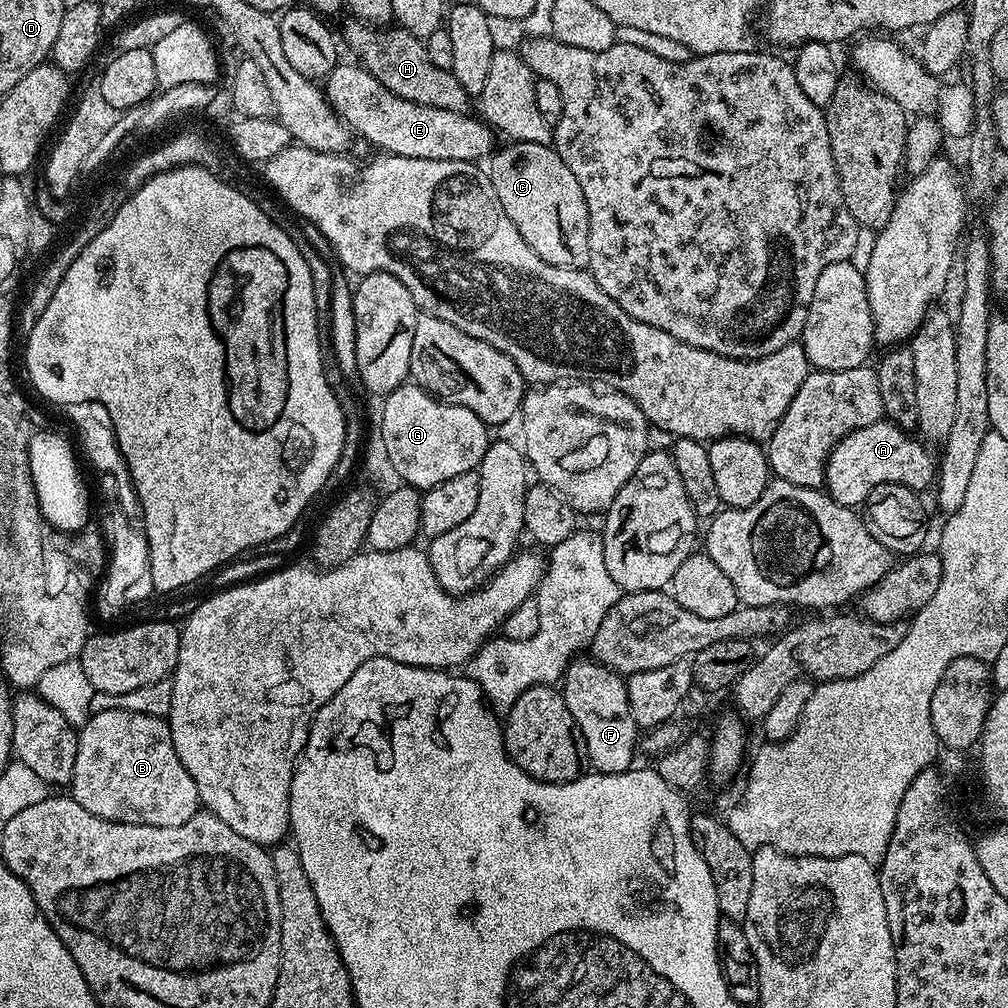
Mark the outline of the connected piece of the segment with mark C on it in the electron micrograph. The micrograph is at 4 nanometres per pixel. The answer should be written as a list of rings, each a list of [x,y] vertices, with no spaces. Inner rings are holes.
[[[518,140],[505,145],[491,157],[490,175],[494,194],[498,194],[506,218],[514,222],[526,246],[542,262],[559,268],[587,269],[590,262],[588,207],[578,178],[574,178],[570,166],[562,162],[552,144]]]

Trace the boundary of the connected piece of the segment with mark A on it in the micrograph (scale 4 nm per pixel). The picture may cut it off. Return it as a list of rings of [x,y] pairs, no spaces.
[[[881,418],[876,424],[866,426],[862,430],[854,430],[846,438],[839,440],[834,446],[834,450],[828,455],[828,464],[824,467],[824,488],[828,495],[834,502],[855,509],[857,506],[863,505],[867,501],[868,495],[883,484],[901,484],[911,488],[917,494],[923,493],[923,488],[930,487],[929,489],[931,489],[938,475],[937,457],[932,457],[924,449],[926,444],[923,439],[913,436],[905,429],[898,427],[897,424]]]

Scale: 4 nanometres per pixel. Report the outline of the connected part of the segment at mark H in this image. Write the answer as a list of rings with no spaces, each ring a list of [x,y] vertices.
[[[348,18],[344,24],[344,40],[353,52],[361,68],[364,68],[382,86],[386,86],[394,94],[406,98],[410,102],[418,102],[422,106],[434,106],[438,110],[454,110],[468,112],[470,97],[462,90],[462,82],[454,78],[447,68],[434,66],[430,62],[430,54],[426,54],[424,42],[399,26],[376,27],[365,24],[362,20]]]

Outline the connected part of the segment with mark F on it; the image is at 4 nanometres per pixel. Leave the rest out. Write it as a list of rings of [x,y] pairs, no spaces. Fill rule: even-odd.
[[[576,658],[563,675],[562,691],[570,714],[574,714],[576,725],[588,751],[587,763],[597,772],[618,774],[633,767],[632,759],[638,752],[638,729],[634,714],[630,714],[630,698],[625,677],[612,668],[598,663],[594,658]]]

